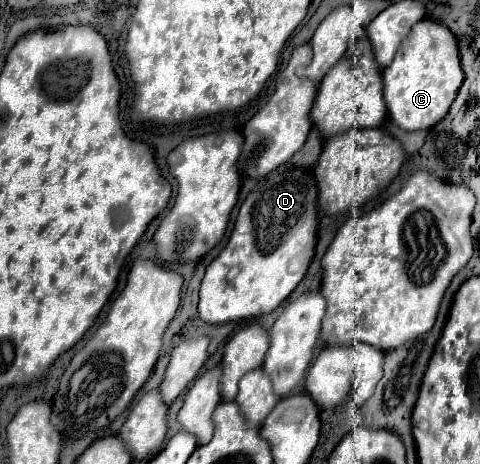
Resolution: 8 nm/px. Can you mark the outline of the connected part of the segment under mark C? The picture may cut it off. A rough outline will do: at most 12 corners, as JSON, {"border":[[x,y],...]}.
{"border":[[423,19],[383,69],[405,131],[431,129],[463,83],[459,47]]}

